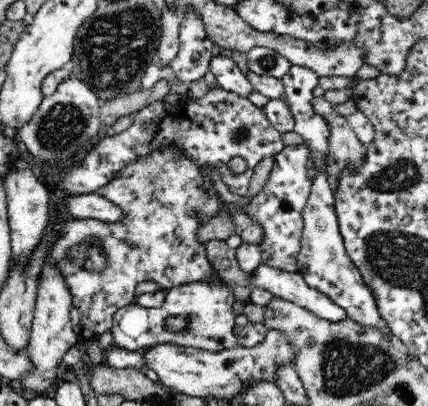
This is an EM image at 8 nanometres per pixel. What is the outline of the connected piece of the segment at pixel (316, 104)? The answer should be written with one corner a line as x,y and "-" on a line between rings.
313,97
312,105
317,114
326,118
329,125
329,155
341,167
349,167
349,169
360,167
366,144
357,138
347,122
348,118
339,115
335,107
323,97

